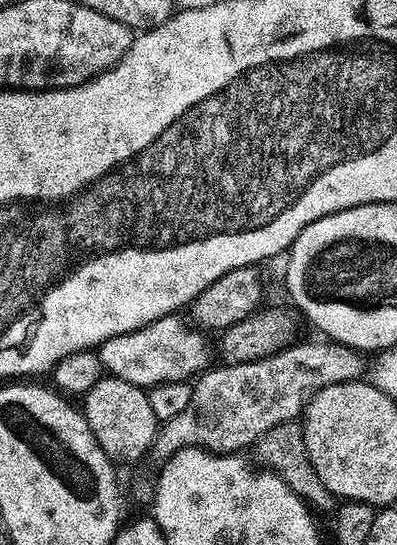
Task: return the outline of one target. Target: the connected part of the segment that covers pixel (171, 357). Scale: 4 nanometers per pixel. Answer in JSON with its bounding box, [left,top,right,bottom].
[97,315,209,390]

